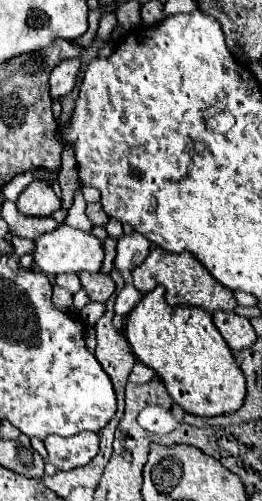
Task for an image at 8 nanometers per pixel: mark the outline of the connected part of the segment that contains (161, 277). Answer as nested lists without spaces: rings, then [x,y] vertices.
[[[154,246],[150,250],[148,258],[132,270],[132,276],[134,276],[136,290],[140,290],[142,294],[152,292],[158,284],[162,284],[166,288],[166,302],[170,306],[198,306],[198,308],[204,308],[210,314],[216,312],[216,310],[228,310],[230,312],[238,306],[232,290],[228,290],[220,282],[216,282],[208,274],[208,270],[190,252],[172,254],[164,248]]]

